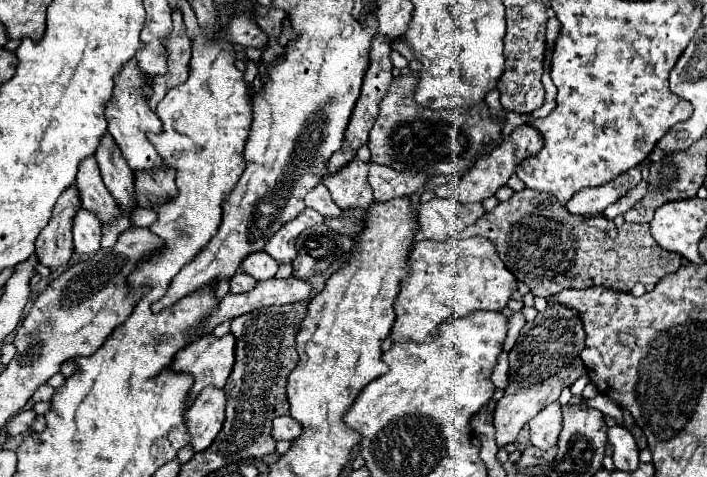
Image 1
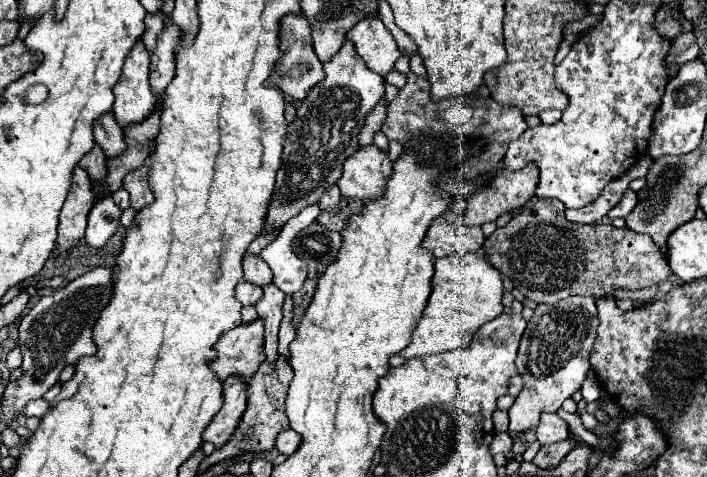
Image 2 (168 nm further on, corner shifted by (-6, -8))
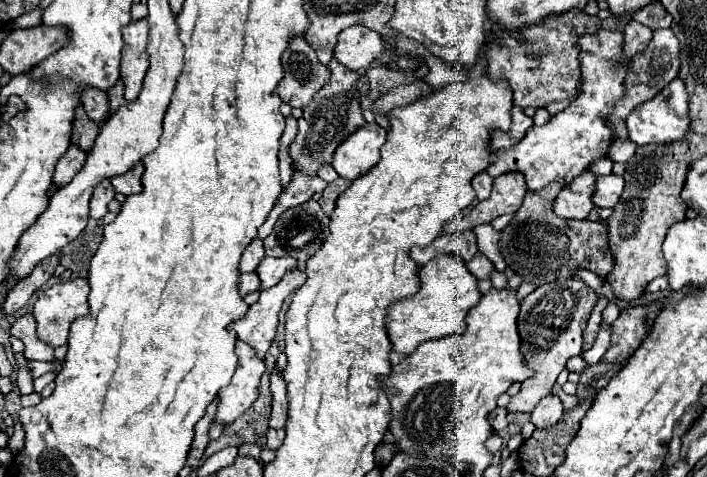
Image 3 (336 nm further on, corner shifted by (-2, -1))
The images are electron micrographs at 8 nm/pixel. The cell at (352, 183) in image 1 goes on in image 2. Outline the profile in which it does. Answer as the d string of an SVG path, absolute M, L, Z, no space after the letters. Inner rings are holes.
M368 145L360 147L344 161L342 177L336 185L340 187L344 199L360 199L362 203L370 203L384 195L390 175L392 165L388 155L376 145Z

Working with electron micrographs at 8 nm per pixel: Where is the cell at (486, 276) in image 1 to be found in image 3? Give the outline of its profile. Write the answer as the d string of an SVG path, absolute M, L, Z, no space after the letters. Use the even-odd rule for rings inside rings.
M444 254L444 258L434 258L432 262L424 264L420 268L418 292L388 306L386 334L392 342L392 350L408 356L426 340L462 332L466 328L466 314L480 300L480 296L482 292L476 286L476 278L458 258Z

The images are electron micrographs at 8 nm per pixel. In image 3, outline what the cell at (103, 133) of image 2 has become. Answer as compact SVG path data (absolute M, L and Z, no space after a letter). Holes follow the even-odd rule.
M86 86L82 92L80 92L80 100L88 112L88 116L92 120L96 120L98 124L106 120L108 116L108 96L104 90L100 88L94 88L94 86Z

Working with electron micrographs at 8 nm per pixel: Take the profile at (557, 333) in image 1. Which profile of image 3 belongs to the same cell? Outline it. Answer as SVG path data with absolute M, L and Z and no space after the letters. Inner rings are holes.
M562 278L542 284L522 300L518 332L522 338L522 352L528 366L532 366L534 376L524 380L520 392L510 398L510 404L506 408L508 412L530 412L544 396L552 392L552 386L558 374L566 368L568 358L582 352L582 332L592 308L596 306L596 300L596 292L576 278Z

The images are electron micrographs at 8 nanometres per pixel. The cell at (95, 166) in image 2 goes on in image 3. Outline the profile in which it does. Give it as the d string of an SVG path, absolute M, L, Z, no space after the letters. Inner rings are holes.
M78 104L76 114L74 114L74 128L72 128L72 142L78 144L84 152L90 152L94 146L94 140L100 132L100 126L96 126L96 122L92 122L88 118L88 114L84 112L84 106Z

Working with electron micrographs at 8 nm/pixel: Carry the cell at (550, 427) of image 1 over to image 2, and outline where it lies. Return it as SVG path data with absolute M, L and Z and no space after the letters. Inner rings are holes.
M542 413L540 425L536 427L536 439L540 445L552 445L570 437L568 425L556 413Z

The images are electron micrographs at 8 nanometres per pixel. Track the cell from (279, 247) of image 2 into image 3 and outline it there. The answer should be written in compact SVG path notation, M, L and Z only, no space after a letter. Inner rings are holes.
M268 258L268 260L262 260L256 268L256 274L260 278L260 290L276 286L282 280L282 276L294 266L296 266L294 258Z

